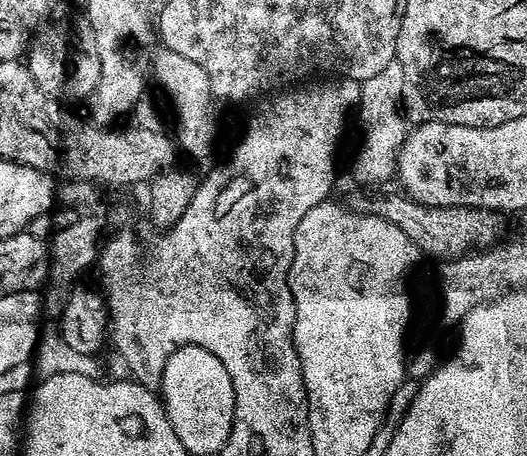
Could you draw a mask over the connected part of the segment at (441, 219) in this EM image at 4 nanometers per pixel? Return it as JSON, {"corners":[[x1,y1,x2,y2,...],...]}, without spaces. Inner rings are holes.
{"corners":[[396,192,375,195,357,193,347,200,347,205,360,215,379,216,397,225,424,256,429,255,435,261,458,259,473,248,489,247,500,240,502,216,498,212,475,207,427,207,402,192]]}

